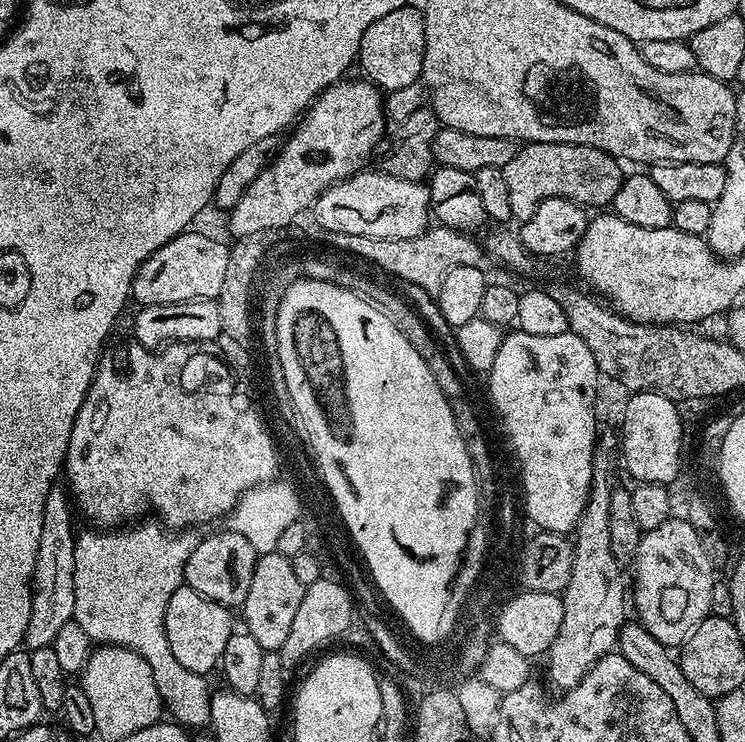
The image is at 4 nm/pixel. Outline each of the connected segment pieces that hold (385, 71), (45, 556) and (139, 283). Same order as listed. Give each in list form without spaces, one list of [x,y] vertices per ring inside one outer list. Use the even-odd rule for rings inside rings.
[[[415,6],[390,10],[390,14],[366,26],[360,43],[358,68],[365,72],[361,73],[375,84],[381,93],[389,94],[421,79],[425,50],[426,30],[423,11]]]
[[[53,486],[46,494],[42,510],[42,538],[38,538],[38,556],[32,571],[32,597],[30,598],[30,622],[26,626],[23,647],[50,648],[58,630],[72,620],[74,614],[74,546],[77,533],[72,532],[73,509],[69,495],[60,486]]]
[[[192,231],[178,233],[138,266],[132,279],[131,295],[133,301],[137,300],[137,305],[210,300],[220,295],[232,257],[229,245],[204,232]]]

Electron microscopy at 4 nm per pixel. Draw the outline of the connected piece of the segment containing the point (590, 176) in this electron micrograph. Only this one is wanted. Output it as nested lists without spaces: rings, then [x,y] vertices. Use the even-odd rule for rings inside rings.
[[[525,143],[517,151],[514,158],[510,158],[508,165],[504,169],[506,178],[506,187],[510,194],[510,210],[512,211],[512,220],[523,222],[534,214],[534,210],[542,201],[550,198],[566,198],[573,200],[575,204],[583,206],[588,210],[600,210],[603,206],[611,205],[614,194],[624,184],[626,175],[625,169],[622,170],[621,161],[616,157],[606,154],[597,148],[582,146],[581,144],[529,144]]]

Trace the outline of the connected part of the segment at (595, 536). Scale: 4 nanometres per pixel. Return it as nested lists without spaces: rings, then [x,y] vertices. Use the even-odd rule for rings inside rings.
[[[603,450],[597,451],[592,461],[592,493],[588,495],[582,518],[574,529],[570,582],[566,582],[562,593],[562,627],[546,653],[547,683],[560,688],[556,690],[573,688],[601,656],[613,651],[620,627],[626,622],[624,576],[620,573],[623,572],[622,565],[614,558],[614,550],[610,546],[608,493],[613,483],[611,480],[612,460]]]

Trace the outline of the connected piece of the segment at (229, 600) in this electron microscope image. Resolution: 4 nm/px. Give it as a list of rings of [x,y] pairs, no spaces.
[[[231,530],[212,532],[200,539],[198,546],[194,546],[194,554],[186,558],[184,584],[198,590],[202,598],[210,598],[210,602],[218,602],[230,610],[239,609],[246,602],[256,558],[254,546],[250,546],[249,540],[242,534]]]

